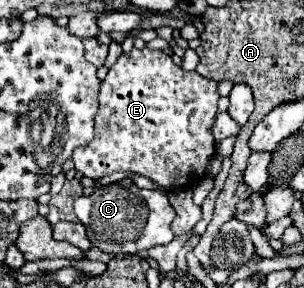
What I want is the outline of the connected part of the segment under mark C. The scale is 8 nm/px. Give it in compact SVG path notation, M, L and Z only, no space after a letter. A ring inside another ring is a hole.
M111 183L103 189L95 189L91 195L77 197L75 215L85 225L89 241L111 255L135 255L155 245L167 245L173 239L171 221L175 211L163 189L139 189L135 185L121 187Z

